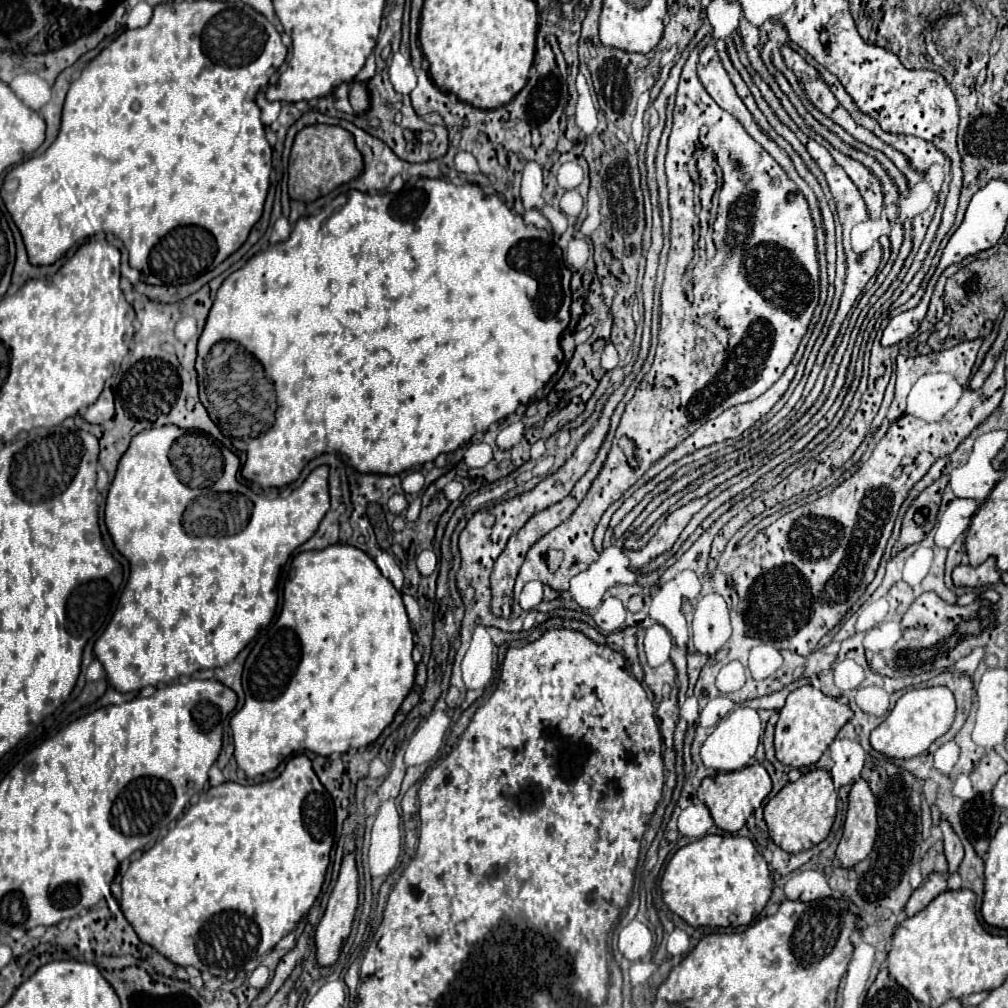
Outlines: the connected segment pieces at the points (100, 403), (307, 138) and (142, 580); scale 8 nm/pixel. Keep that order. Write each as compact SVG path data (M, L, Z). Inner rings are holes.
M105 388L101 392L101 396L97 398L97 402L93 402L87 412L83 414L83 418L91 424L103 424L107 420L111 420L115 414L115 408L113 408L113 392L111 388Z
M313 124L299 130L289 158L289 196L301 202L313 202L329 194L337 186L357 178L363 172L363 158L355 146L355 138L341 126Z
M173 424L139 432L137 436L133 436L127 452L121 456L119 466L117 466L117 474L115 474L111 488L109 488L109 494L107 494L105 526L113 538L115 548L129 560L129 580L123 588L123 594L119 598L119 606L117 606L111 622L107 624L105 632L101 634L101 638L93 646L93 652L95 652L97 660L103 664L115 690L139 692L145 686L157 686L159 682L169 682L169 680L177 678L179 674L191 676L195 670L227 666L251 642L251 638L273 620L277 609L277 594L274 590L277 586L281 566L289 560L289 556L293 554L293 550L297 546L301 546L303 542L307 542L315 534L321 518L329 510L329 490L327 490L329 468L327 466L315 468L305 478L305 482L299 488L295 488L287 498L273 498L273 500L257 496L247 486L239 484L237 482L237 470L239 470L239 458L231 450L217 444L209 434L195 432L195 430L183 430L183 428L177 428ZM139 634L149 634L149 638L145 642L139 642Z

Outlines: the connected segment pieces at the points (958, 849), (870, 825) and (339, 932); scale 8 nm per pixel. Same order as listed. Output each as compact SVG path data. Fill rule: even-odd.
M941 820L939 828L941 828L943 840L945 840L945 856L949 862L949 872L955 872L963 860L963 844L947 820Z
M859 778L849 792L843 836L837 846L837 858L841 866L851 868L863 858L867 858L867 854L873 848L875 836L877 836L875 796L871 794L867 780Z
M347 852L343 856L343 862L341 862L341 872L339 872L339 878L337 878L337 884L329 896L329 904L327 904L327 910L315 930L315 942L317 942L317 962L321 966L329 966L337 960L339 952L341 952L341 946L345 942L345 938L349 936L351 932L351 924L353 924L353 918L355 918L355 910L357 910L357 898L359 898L359 874L357 874L357 864L355 864L355 854L353 852Z

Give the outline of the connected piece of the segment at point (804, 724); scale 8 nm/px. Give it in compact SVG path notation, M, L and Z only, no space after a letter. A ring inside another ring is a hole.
M801 686L793 690L785 706L779 710L779 720L775 724L775 754L781 764L787 766L811 766L815 764L821 754L829 748L829 744L835 740L839 728L849 722L853 716L851 708L847 704L841 704L837 698L825 696L821 690L813 686Z

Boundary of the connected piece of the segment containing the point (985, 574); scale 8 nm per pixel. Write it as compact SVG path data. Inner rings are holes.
M987 558L981 566L969 566L969 564L959 564L953 570L953 584L963 586L963 588L983 588L989 584L999 582L1001 574L995 568L995 558Z

